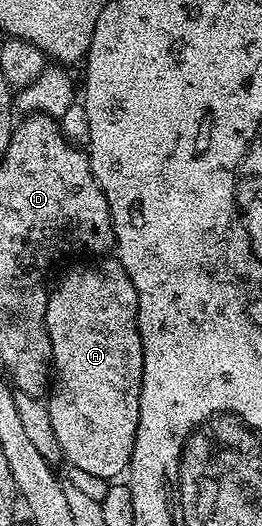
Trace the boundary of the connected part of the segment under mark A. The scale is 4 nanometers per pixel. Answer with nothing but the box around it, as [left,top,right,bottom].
[45,259,143,479]

